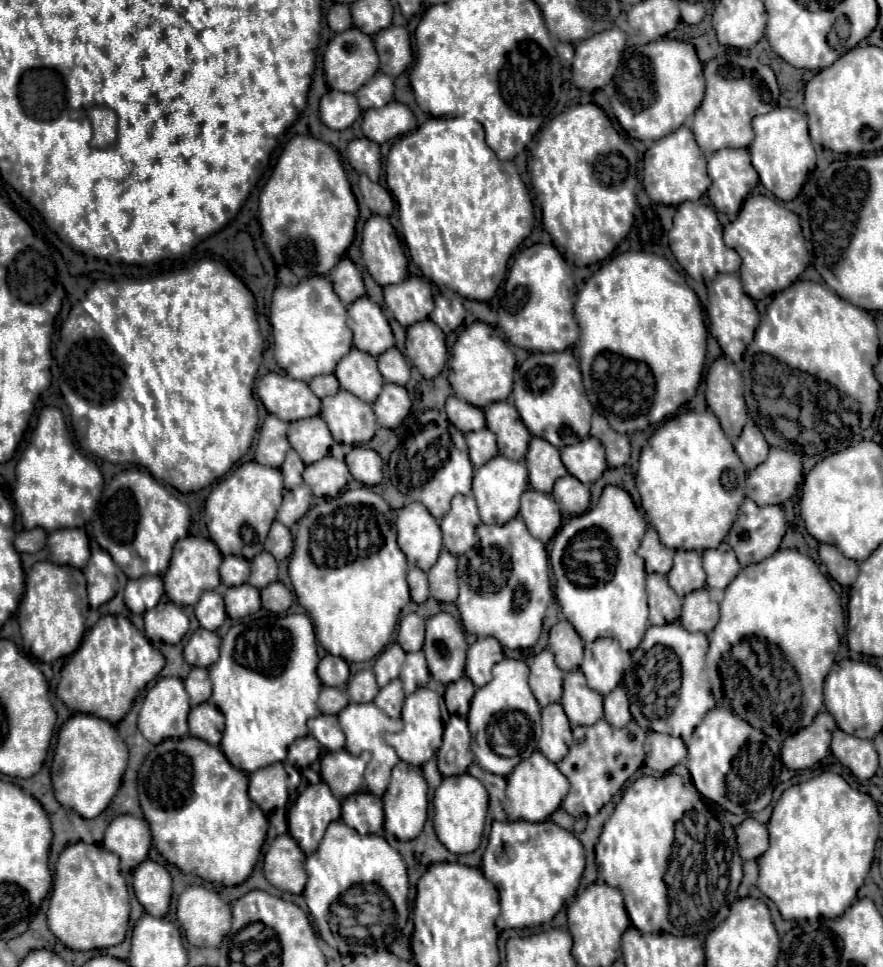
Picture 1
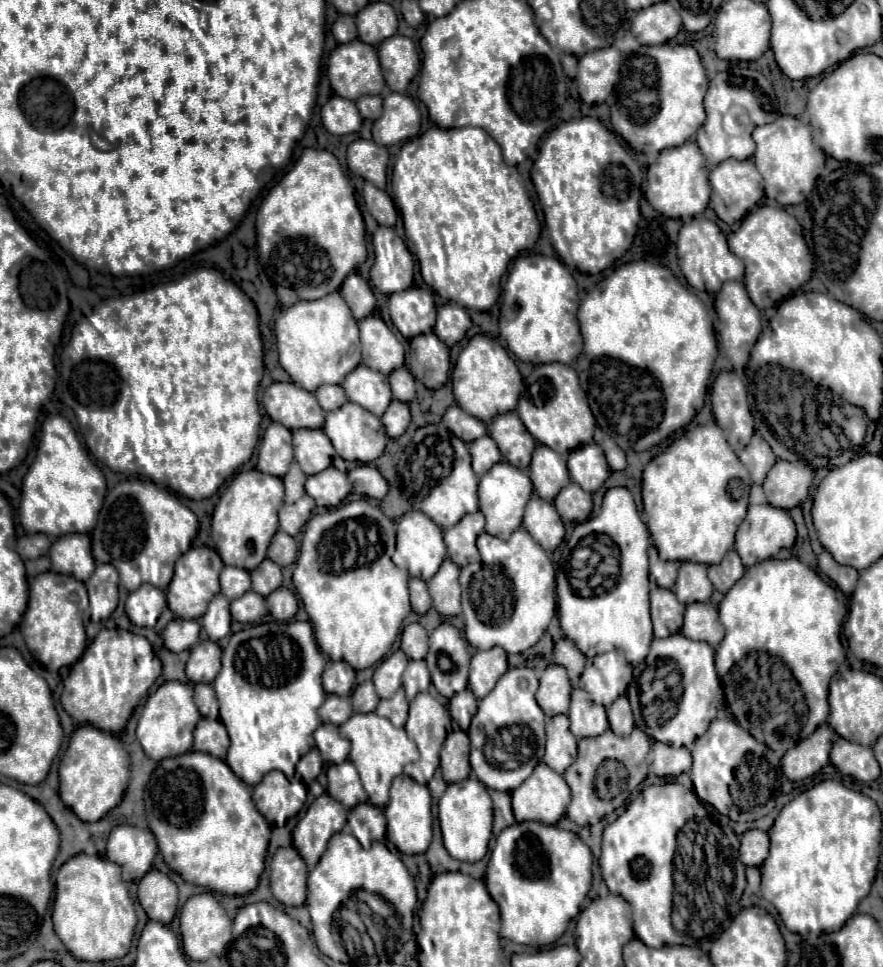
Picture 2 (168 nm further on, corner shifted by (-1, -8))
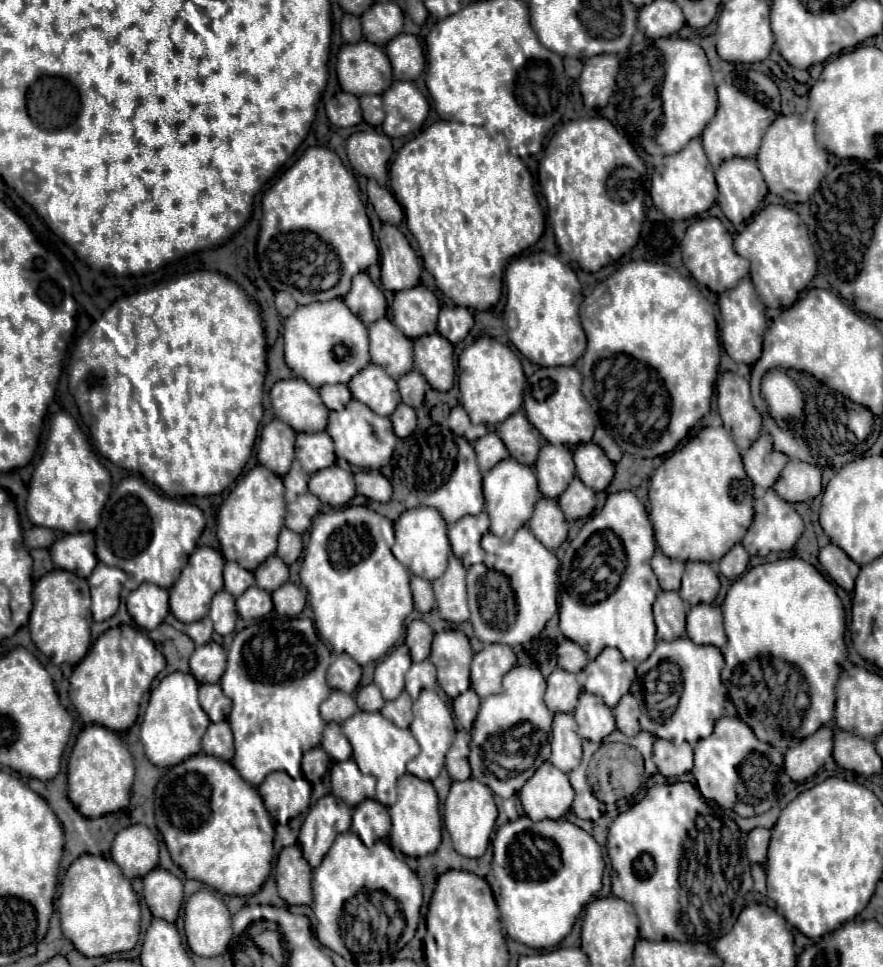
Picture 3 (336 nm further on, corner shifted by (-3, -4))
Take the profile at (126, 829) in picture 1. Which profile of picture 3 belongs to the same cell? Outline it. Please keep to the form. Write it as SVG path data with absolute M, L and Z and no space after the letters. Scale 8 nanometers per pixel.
M131 825L115 835L111 857L125 877L145 877L159 863L159 841L147 825Z

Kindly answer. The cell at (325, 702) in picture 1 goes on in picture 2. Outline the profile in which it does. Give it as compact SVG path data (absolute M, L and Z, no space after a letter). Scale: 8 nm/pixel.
M327 695L325 703L319 709L319 715L321 715L323 723L341 725L341 723L345 723L345 719L349 719L349 715L353 715L353 707L347 697Z

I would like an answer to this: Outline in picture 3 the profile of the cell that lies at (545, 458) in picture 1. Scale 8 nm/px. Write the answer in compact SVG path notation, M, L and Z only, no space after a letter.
M545 443L537 457L535 473L541 493L553 499L559 497L567 489L567 483L571 483L571 479L575 477L571 451L567 447L555 447L551 443Z

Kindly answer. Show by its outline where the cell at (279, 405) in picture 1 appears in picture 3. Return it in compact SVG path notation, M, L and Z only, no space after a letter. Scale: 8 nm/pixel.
M305 379L277 381L269 393L273 413L297 433L319 433L327 427L327 407Z

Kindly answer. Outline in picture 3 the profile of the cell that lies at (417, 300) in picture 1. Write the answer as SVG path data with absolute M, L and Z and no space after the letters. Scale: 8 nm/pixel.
M417 285L395 293L393 323L409 339L435 333L437 315L439 315L439 301L435 293L425 285Z

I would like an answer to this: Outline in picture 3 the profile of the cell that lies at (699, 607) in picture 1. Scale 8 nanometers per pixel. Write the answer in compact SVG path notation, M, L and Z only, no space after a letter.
M699 603L687 613L687 637L699 645L723 647L727 635L723 631L723 615L717 605Z

